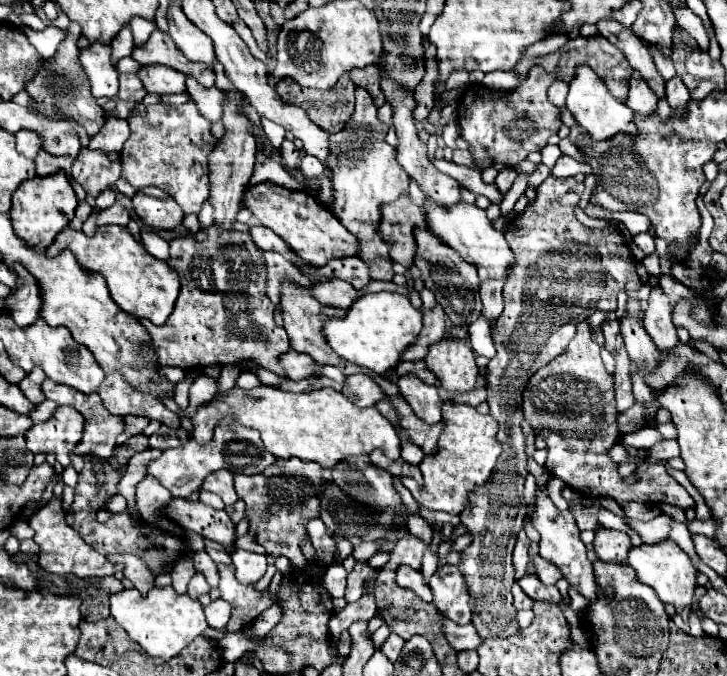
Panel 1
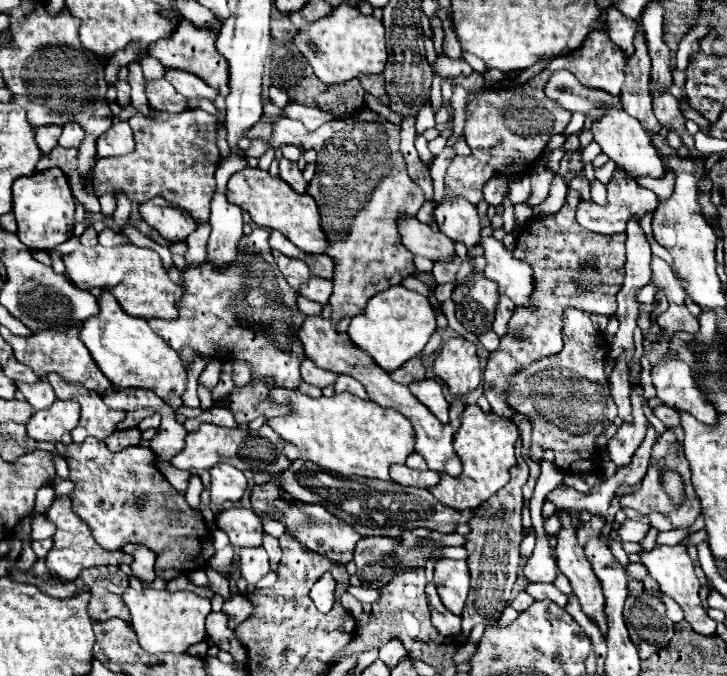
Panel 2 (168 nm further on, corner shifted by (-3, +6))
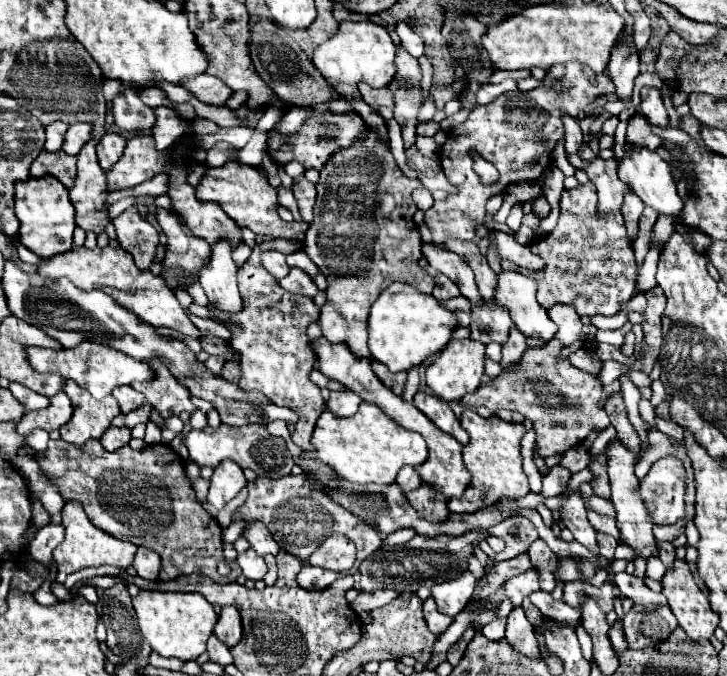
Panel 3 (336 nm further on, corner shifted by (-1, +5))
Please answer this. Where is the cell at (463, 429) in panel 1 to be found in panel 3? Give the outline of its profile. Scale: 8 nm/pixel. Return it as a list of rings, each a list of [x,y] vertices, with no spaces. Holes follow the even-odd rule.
[[[464,409],[460,425],[470,435],[470,443],[464,445],[462,457],[466,461],[466,469],[472,475],[472,483],[466,487],[460,499],[452,497],[448,501],[448,509],[452,513],[474,513],[482,507],[500,501],[502,497],[520,499],[526,493],[530,493],[528,477],[522,469],[522,457],[520,457],[520,439],[526,433],[522,423],[506,423],[496,415],[484,419],[474,409]]]

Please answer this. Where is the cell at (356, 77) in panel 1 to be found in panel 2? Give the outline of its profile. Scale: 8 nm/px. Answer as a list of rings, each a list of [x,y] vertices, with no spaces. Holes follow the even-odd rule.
[[[380,74],[380,76],[358,76],[358,80],[360,80],[360,84],[362,84],[362,88],[366,90],[366,92],[370,92],[372,96],[376,96],[382,104],[386,104],[388,106],[388,94],[386,94],[386,90],[384,90],[384,76]]]

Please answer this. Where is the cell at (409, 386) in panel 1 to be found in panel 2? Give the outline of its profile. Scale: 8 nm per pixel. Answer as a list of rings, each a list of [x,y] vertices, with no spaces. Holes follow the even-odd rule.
[[[416,380],[410,386],[410,392],[444,424],[448,424],[450,404],[442,394],[442,386],[436,380]]]

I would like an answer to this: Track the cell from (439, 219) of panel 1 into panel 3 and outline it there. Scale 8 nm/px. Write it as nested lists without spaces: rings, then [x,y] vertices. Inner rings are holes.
[[[500,271],[494,299],[508,309],[512,323],[526,335],[550,341],[556,325],[536,299],[538,283],[518,271]]]

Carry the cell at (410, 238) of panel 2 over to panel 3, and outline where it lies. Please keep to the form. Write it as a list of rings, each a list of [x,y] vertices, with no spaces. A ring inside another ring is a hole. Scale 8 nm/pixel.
[[[424,243],[422,245],[422,253],[424,257],[428,259],[428,263],[444,273],[446,277],[450,277],[458,287],[460,287],[460,293],[474,301],[474,303],[480,303],[482,297],[478,293],[478,287],[474,283],[474,273],[472,269],[462,261],[462,257],[458,257],[456,253],[448,251],[448,249],[442,249],[440,245],[434,245],[434,243]]]

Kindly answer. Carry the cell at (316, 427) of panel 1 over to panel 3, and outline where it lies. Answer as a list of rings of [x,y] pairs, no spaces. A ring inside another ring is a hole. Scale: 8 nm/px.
[[[366,401],[360,403],[360,409],[352,417],[336,417],[324,409],[316,421],[312,433],[312,451],[302,451],[302,459],[318,459],[320,463],[330,465],[336,475],[350,479],[352,483],[394,483],[402,465],[420,465],[428,457],[426,443],[422,435],[402,429],[396,421],[390,421],[382,409]]]

